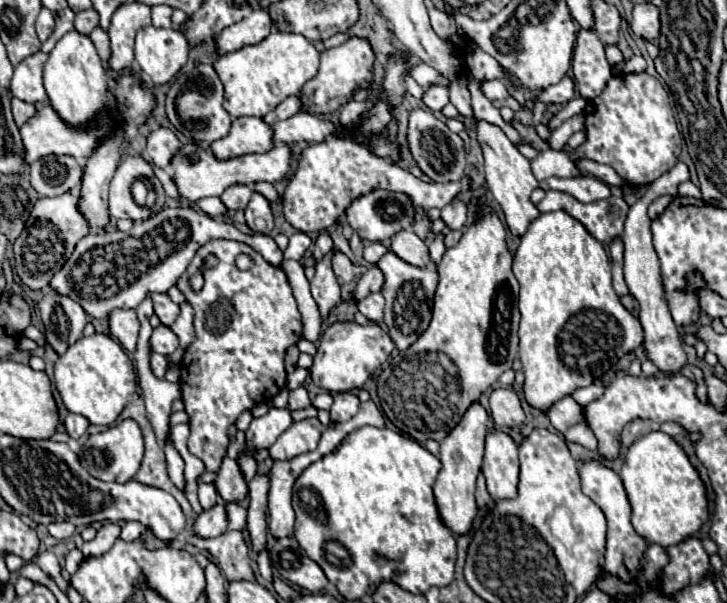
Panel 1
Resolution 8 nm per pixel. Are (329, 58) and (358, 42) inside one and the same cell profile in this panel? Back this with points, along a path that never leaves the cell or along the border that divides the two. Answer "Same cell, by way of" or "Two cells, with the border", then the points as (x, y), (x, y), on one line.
Same cell, by way of (347, 56)

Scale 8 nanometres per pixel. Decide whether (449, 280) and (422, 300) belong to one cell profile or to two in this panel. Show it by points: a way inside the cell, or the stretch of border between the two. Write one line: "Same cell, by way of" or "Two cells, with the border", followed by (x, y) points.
Two cells, with the border (395, 351), (406, 351), (428, 329), (432, 318), (433, 300), (439, 283), (436, 267)

